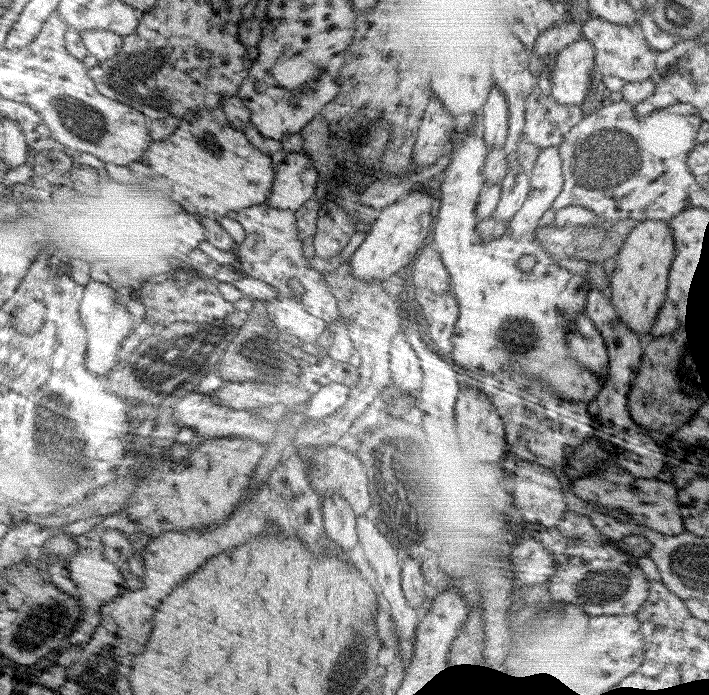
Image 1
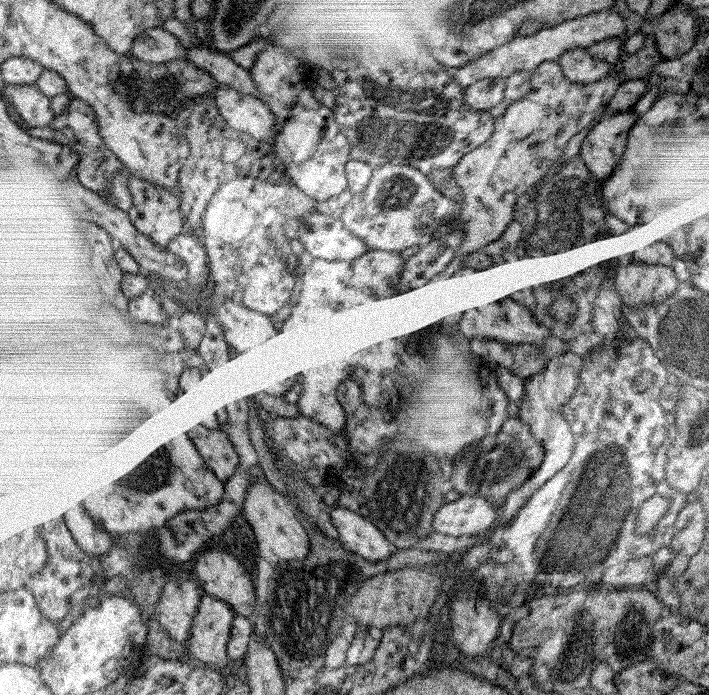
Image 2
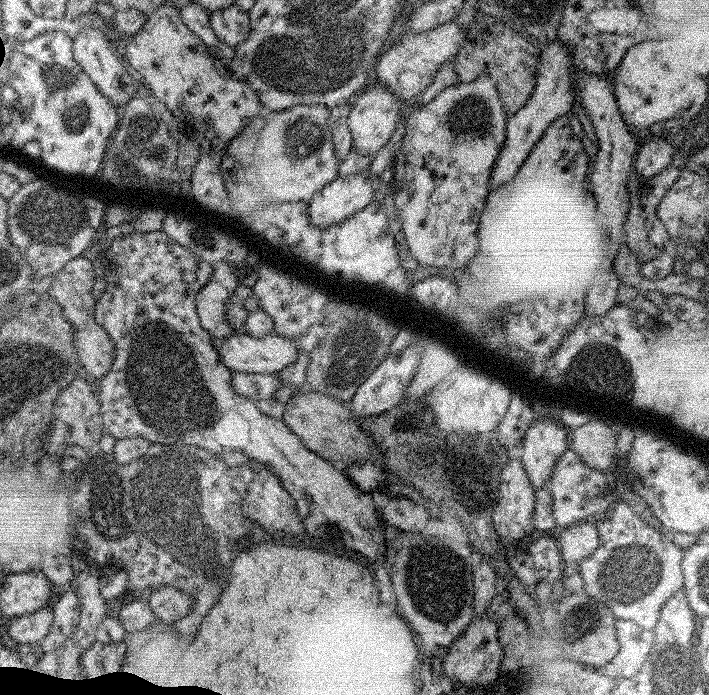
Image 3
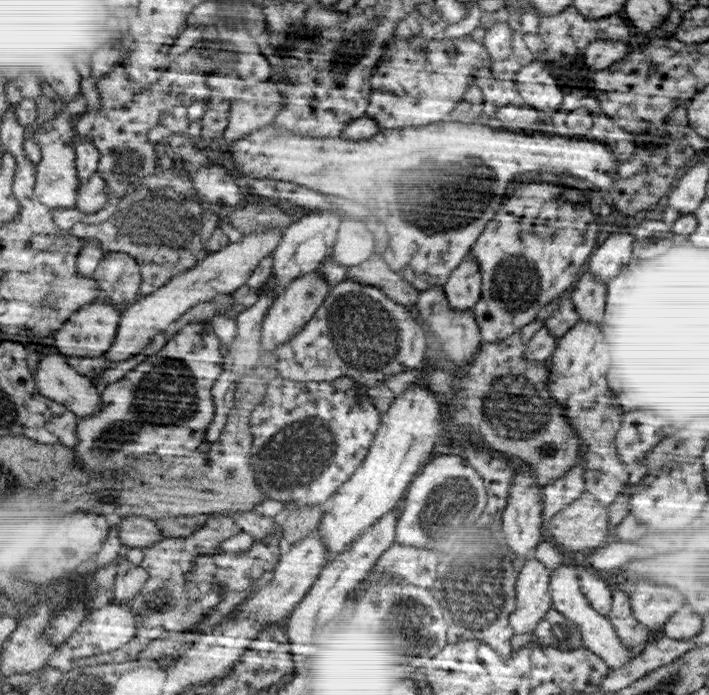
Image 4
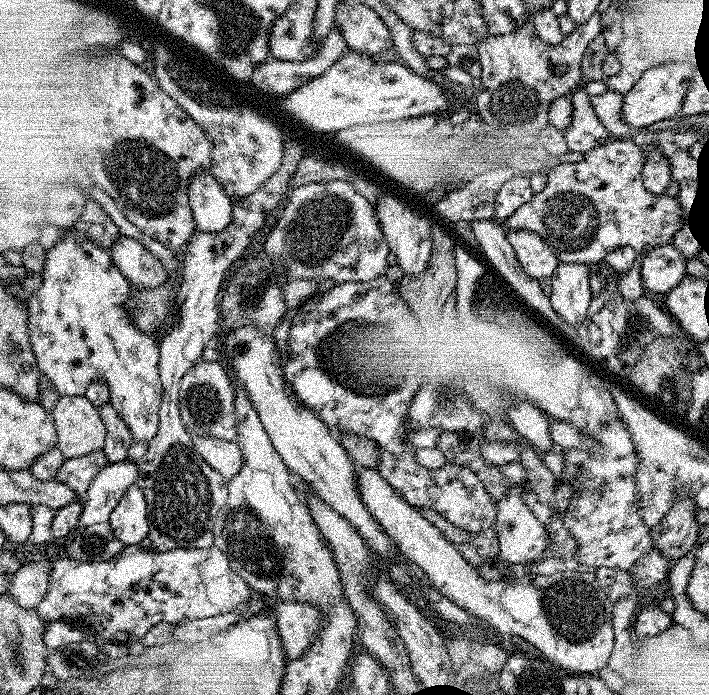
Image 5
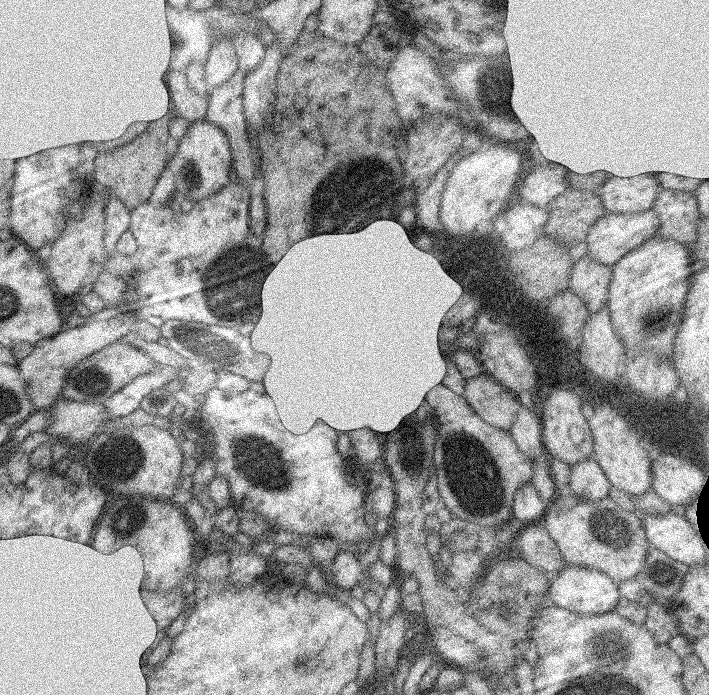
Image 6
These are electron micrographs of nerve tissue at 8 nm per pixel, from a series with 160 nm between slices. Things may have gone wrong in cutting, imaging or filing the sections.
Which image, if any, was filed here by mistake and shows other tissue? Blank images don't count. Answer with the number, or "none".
6

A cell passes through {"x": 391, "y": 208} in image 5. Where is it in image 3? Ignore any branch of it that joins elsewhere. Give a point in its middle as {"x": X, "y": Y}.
{"x": 344, "y": 198}

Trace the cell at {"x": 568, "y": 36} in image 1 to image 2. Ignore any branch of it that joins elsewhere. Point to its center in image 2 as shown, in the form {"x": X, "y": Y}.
{"x": 89, "y": 207}

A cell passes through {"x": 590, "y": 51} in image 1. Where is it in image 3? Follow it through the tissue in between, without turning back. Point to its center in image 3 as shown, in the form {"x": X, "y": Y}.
{"x": 652, "y": 158}

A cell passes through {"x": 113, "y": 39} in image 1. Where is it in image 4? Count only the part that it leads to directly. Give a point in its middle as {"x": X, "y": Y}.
{"x": 258, "y": 107}

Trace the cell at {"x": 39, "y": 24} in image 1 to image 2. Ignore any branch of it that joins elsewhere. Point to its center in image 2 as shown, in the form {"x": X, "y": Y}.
{"x": 577, "y": 67}

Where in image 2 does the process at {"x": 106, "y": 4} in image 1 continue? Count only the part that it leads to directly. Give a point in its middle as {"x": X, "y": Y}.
{"x": 524, "y": 53}

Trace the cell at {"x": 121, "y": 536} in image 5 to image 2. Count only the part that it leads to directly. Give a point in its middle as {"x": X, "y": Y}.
{"x": 221, "y": 574}

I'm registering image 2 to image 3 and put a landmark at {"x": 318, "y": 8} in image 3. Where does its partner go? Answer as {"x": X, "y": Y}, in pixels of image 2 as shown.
{"x": 390, "y": 94}

